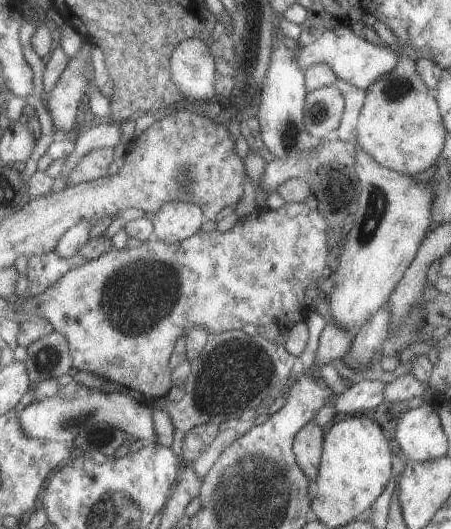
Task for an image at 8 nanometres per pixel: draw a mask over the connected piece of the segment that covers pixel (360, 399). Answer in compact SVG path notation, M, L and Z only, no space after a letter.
M388 376L384 378L368 378L362 380L358 384L352 384L352 388L348 392L344 392L342 396L336 398L334 408L338 412L338 416L342 414L342 418L348 418L356 412L368 412L378 408L384 402L384 388L388 386Z

